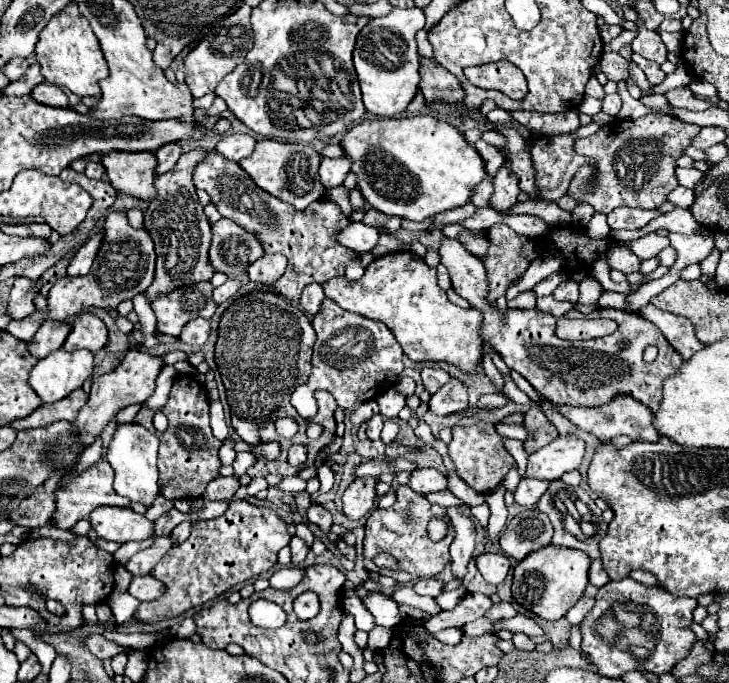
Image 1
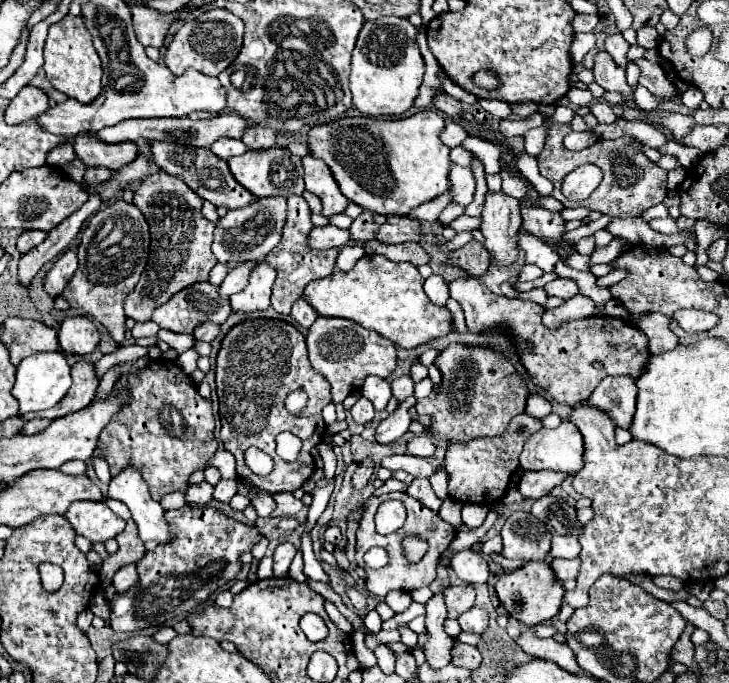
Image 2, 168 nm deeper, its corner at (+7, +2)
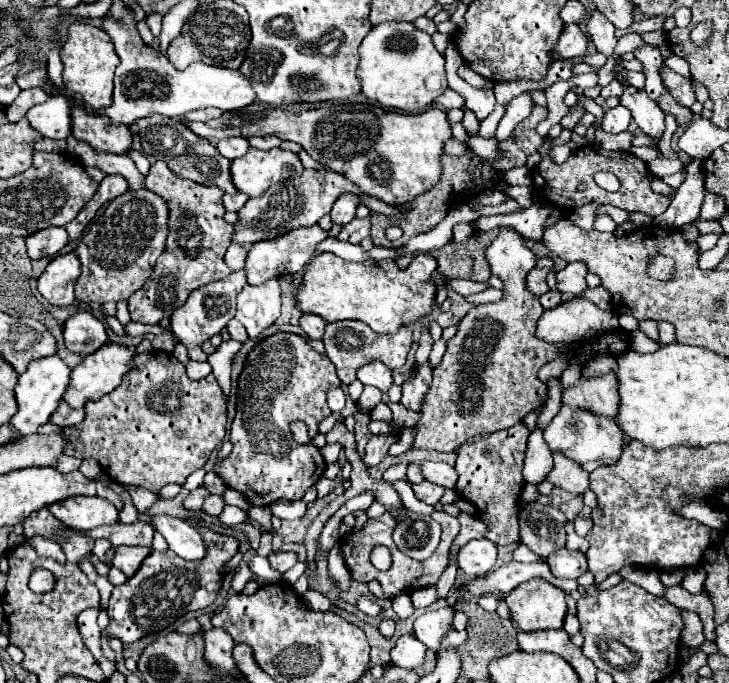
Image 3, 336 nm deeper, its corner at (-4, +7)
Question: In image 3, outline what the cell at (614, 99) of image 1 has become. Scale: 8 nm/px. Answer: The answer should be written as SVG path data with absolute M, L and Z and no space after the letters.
M618 105L618 107L610 109L610 111L606 111L604 121L602 121L602 131L606 131L606 133L622 133L622 131L628 129L630 121L632 121L632 117L628 115L628 109Z

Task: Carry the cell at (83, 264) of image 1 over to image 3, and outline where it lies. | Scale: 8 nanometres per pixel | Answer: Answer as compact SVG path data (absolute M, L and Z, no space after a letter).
M74 253L54 257L44 273L38 277L40 295L54 307L74 303L74 281L80 273L80 261Z

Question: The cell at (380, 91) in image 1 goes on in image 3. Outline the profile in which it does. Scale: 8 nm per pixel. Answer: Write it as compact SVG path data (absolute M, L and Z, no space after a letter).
M380 23L372 27L360 45L356 75L368 99L404 113L420 113L422 107L448 89L444 57L434 49L430 35L418 31L412 23Z

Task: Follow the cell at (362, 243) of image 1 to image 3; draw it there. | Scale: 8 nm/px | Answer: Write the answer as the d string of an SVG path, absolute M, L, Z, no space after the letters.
M318 225L312 227L298 227L292 229L276 239L264 239L260 243L254 243L248 251L246 259L246 275L250 285L260 285L266 283L272 277L282 277L282 275L298 275L304 271L304 267L316 257L316 245L328 237L326 231L322 231Z

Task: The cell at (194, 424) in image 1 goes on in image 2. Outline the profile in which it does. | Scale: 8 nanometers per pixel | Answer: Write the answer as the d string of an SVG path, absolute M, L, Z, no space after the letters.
M165 358L153 360L145 370L125 374L121 380L133 380L133 400L129 400L101 432L95 454L107 458L113 476L133 460L133 464L141 468L153 500L161 500L175 490L187 492L189 476L195 470L203 470L219 448L213 436L211 402L201 398L197 384L177 362Z

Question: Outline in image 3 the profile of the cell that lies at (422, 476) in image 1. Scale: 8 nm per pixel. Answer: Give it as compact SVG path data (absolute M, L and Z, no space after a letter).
M422 481L418 485L412 485L412 489L414 489L414 495L420 501L428 503L428 505L436 505L440 501L440 497L444 495L444 487L436 487L434 483L428 483L428 481Z

